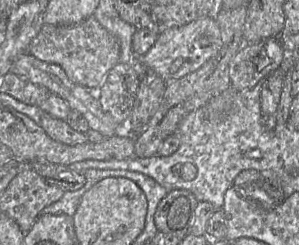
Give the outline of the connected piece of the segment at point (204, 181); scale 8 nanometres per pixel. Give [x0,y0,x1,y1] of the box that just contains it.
[69,81,273,210]

